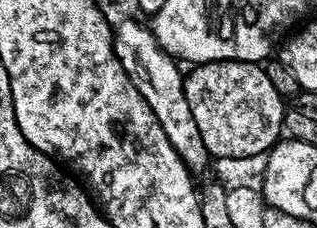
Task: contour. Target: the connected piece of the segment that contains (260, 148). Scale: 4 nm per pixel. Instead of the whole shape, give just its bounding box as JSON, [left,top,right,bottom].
[182,58,284,163]

